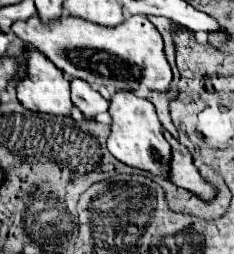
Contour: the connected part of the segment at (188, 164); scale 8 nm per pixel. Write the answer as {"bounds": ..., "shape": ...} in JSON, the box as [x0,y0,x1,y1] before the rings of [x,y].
{"bounds":[163,130,215,200],"shape":[[[163,130],[163,134],[173,150],[173,156],[169,162],[169,180],[179,188],[195,192],[203,200],[211,200],[215,196],[215,190],[201,180],[197,168],[193,166],[193,158],[191,158],[189,150],[185,146],[181,146],[167,130]]]}

